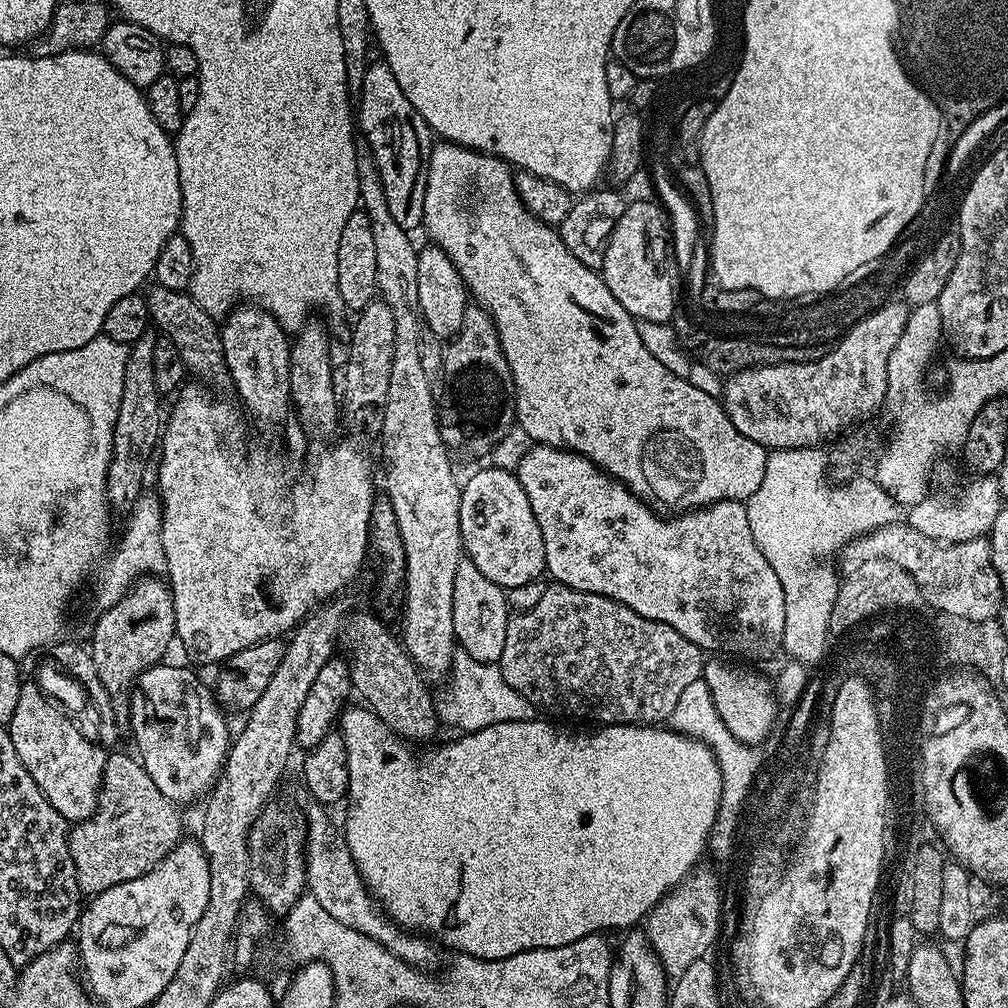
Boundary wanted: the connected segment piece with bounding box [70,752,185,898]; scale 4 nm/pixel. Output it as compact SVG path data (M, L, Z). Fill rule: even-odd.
M124 752L118 753L117 756L109 755L95 816L91 820L79 821L78 826L73 827L70 832L72 857L76 867L76 877L80 880L81 893L88 898L97 896L102 890L110 890L110 886L142 878L142 874L146 874L151 868L163 862L185 835L180 812L181 809L168 800L166 794L158 790L158 786L154 786L150 774L146 774L146 770L135 755L127 756Z

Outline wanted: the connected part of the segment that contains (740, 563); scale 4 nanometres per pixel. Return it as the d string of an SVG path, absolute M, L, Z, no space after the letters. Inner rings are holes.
M720 500L717 504L678 514L678 522L674 522L674 514L669 515L660 526L664 528L660 530L662 536L656 536L650 548L634 550L626 556L626 562L620 564L616 572L616 578L620 576L616 580L618 592L608 597L630 606L642 614L642 618L674 626L682 638L690 638L690 642L712 654L729 652L732 655L729 657L756 662L752 660L768 660L776 651L779 653L783 649L786 621L782 583L765 555L756 548L745 505L739 500ZM674 536L686 536L686 542L680 544Z

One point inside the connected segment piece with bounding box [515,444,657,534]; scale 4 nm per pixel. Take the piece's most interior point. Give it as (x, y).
(561, 485)

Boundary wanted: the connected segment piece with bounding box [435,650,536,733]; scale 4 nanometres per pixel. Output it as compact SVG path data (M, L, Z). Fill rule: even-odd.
M462 650L457 651L452 659L448 682L450 687L435 699L436 714L443 725L469 733L504 721L524 721L535 717L535 705L505 682L496 664L478 662Z

